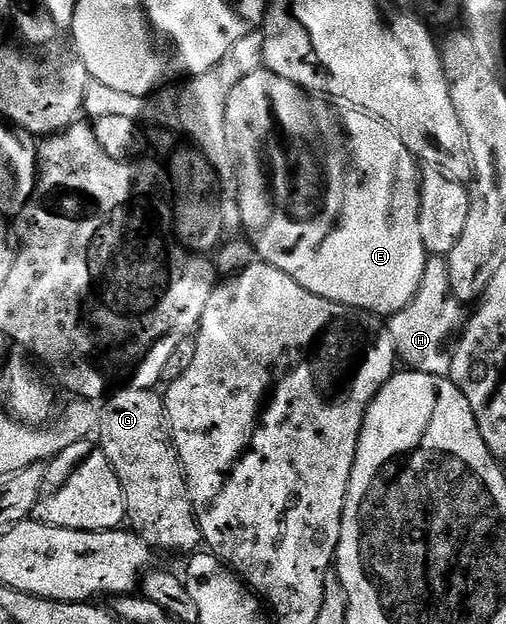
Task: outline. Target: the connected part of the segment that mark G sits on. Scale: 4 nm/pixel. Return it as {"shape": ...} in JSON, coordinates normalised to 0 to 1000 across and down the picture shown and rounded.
{"shape":[[[249,622],[231,625],[227,631],[221,628],[202,644],[192,696],[194,718],[204,721],[208,736],[215,736],[231,768],[243,777],[251,808],[249,840],[257,853],[269,854],[300,883],[314,885],[316,880],[322,886],[375,889],[397,873],[393,833],[385,830],[385,813],[370,785],[370,769],[362,760],[362,744],[354,739],[354,724],[346,720],[338,689],[330,684],[328,641],[302,623]]]}

